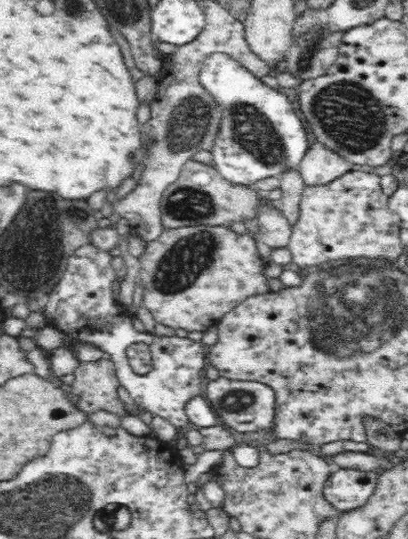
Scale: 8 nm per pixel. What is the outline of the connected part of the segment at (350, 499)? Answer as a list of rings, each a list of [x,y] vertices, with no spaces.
[[[383,466],[371,470],[339,469],[323,486],[325,499],[339,512],[362,508],[376,489]]]

